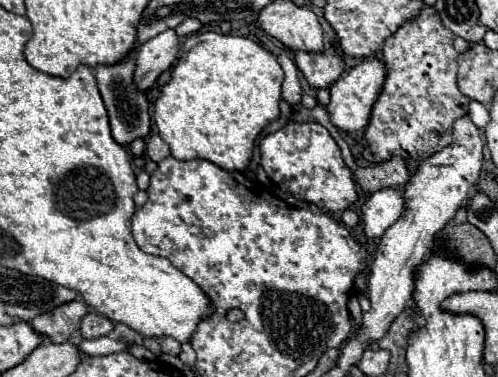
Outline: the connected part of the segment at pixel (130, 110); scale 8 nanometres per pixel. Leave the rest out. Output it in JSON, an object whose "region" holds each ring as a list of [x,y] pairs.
{"region":[[[132,50],[124,62],[118,62],[114,66],[96,66],[94,76],[98,80],[98,88],[102,94],[102,100],[106,104],[108,116],[110,116],[110,128],[112,136],[118,144],[126,146],[134,138],[144,138],[150,132],[150,104],[144,96],[144,92],[138,92],[132,84],[132,72],[134,72],[134,62],[128,62],[136,56],[136,50]]]}

